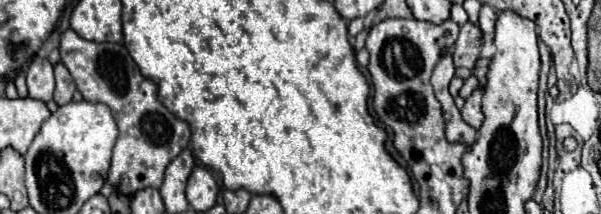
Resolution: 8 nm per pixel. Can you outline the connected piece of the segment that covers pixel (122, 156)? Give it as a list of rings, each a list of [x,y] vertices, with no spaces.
[[[71,28],[61,34],[61,62],[71,72],[77,90],[89,102],[103,102],[111,108],[119,128],[107,182],[121,194],[131,196],[141,188],[159,188],[165,168],[189,144],[191,130],[185,120],[173,116],[157,100],[157,84],[145,78],[123,44],[89,42]]]

